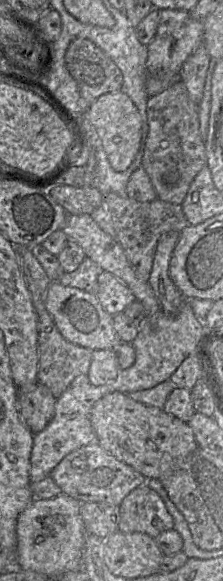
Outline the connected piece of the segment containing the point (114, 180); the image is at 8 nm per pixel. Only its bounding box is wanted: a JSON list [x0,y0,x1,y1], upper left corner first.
[91,141,144,196]

